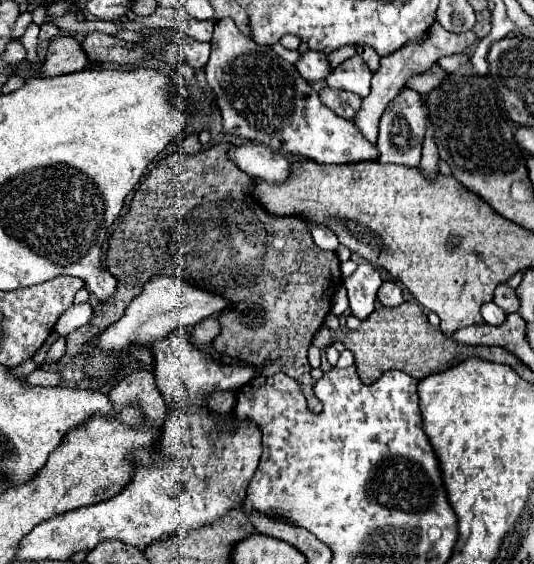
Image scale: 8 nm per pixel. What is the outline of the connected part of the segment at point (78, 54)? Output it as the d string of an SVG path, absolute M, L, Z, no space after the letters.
M57 36L51 40L47 50L47 60L43 64L45 76L59 76L59 74L71 74L87 68L89 58L85 56L85 50L73 36Z

